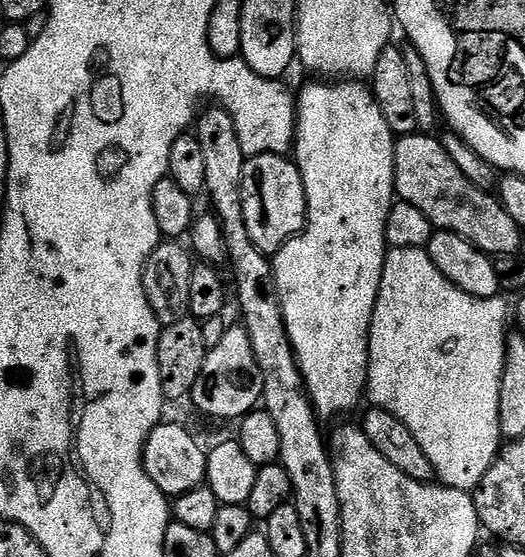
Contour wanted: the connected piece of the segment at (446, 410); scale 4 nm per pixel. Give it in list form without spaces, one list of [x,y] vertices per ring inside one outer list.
[[[391,249],[383,264],[381,287],[371,320],[369,367],[367,368],[365,393],[369,401],[371,397],[370,404],[374,408],[389,411],[389,415],[401,419],[401,423],[405,423],[405,427],[409,427],[409,431],[413,431],[413,439],[417,439],[417,443],[421,443],[421,451],[425,451],[425,455],[429,455],[429,463],[433,463],[436,478],[451,489],[474,491],[481,483],[485,471],[489,471],[489,467],[498,457],[501,448],[498,403],[501,399],[502,369],[505,367],[506,345],[509,336],[509,330],[507,330],[509,313],[508,310],[507,313],[503,310],[503,300],[502,296],[465,295],[465,291],[453,287],[453,283],[449,283],[449,279],[445,279],[445,275],[441,275],[441,271],[437,271],[437,267],[433,267],[433,259],[429,259],[426,249]]]

